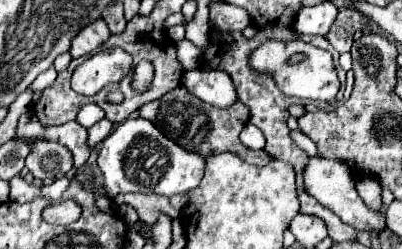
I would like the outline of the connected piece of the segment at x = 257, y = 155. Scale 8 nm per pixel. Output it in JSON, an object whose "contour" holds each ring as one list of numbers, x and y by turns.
{"contour":[[177,86,175,90,161,96,159,100,153,100,153,102,145,104,143,108,139,108,139,116,153,122,167,138,177,142,181,148,185,148,189,152,197,152,203,158,209,158,211,154,233,152,233,154,239,154,239,158,243,158,249,164,265,166,271,162,269,154,265,154,263,150,249,150,239,140,239,134,249,120,249,108,241,102,235,102,235,106,217,108,217,106,209,106,207,102,201,102,197,96,189,94,185,90,185,86]]}

